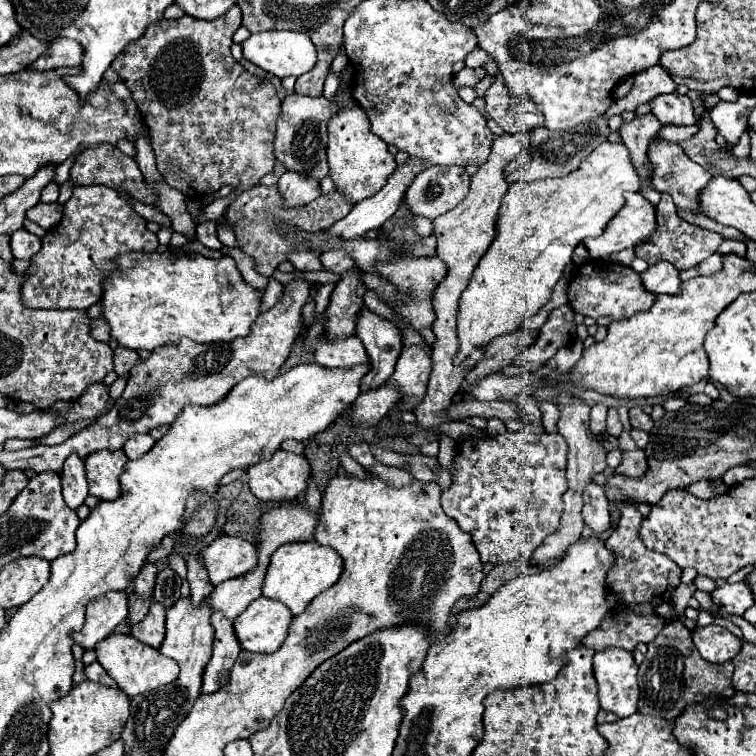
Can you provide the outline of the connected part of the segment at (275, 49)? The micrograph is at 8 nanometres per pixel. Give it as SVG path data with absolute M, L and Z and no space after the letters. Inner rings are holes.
M264 31L264 33L254 33L250 35L244 43L242 43L242 51L244 51L244 59L252 61L254 65L258 65L260 69L276 75L276 77L300 77L304 73L308 73L314 63L316 63L316 49L314 43L308 39L308 35L304 33L296 33L296 31Z

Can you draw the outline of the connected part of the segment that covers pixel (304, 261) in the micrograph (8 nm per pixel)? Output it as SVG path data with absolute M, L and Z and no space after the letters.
M310 249L291 252L288 255L287 260L290 261L295 269L299 271L325 270L320 263L318 254Z

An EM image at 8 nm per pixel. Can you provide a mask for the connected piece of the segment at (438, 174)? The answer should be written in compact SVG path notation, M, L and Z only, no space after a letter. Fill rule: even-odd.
M434 165L422 171L404 195L404 205L410 213L436 219L456 207L468 193L470 175L464 167Z

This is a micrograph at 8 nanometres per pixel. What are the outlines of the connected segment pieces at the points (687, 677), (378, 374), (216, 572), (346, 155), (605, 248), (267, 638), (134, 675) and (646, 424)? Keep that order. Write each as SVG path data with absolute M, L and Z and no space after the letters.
M680 619L664 625L662 633L648 645L648 653L638 671L640 701L638 711L642 715L660 717L666 721L676 719L690 703L700 703L704 697L732 697L736 689L732 687L732 663L708 663L700 657L692 643L690 629L684 627Z
M364 309L358 317L356 335L362 339L372 363L372 371L362 379L360 389L378 389L388 381L388 377L392 377L396 367L396 359L402 351L400 331L392 321L374 315L370 309Z
M220 535L200 551L212 585L246 575L258 565L258 547L240 537Z
M336 93L334 103L338 105L338 113L328 121L328 165L330 165L330 177L334 181L334 187L338 193L342 193L346 199L350 199L352 205L372 197L378 193L388 175L394 171L396 161L394 155L388 153L388 145L376 137L370 131L370 123L366 113L358 103L350 99L350 95Z
M628 193L626 205L608 223L604 233L596 239L582 241L594 259L608 259L608 255L622 249L632 249L656 229L656 207L648 203L640 193Z
M254 599L234 621L242 649L252 653L274 653L288 635L292 613L276 599Z
M118 633L108 635L108 639L102 639L96 645L96 655L98 655L98 663L106 669L106 673L130 697L136 697L140 693L158 689L158 687L168 685L168 683L178 679L178 663L174 659L168 659L168 657L160 655L158 649L152 649L152 647L140 643L132 635L118 635Z
M638 405L630 409L630 423L632 423L632 427L644 429L644 431L650 431L650 429L654 427L652 417L650 417L648 413L644 413L644 411L642 411L642 407L638 407Z

